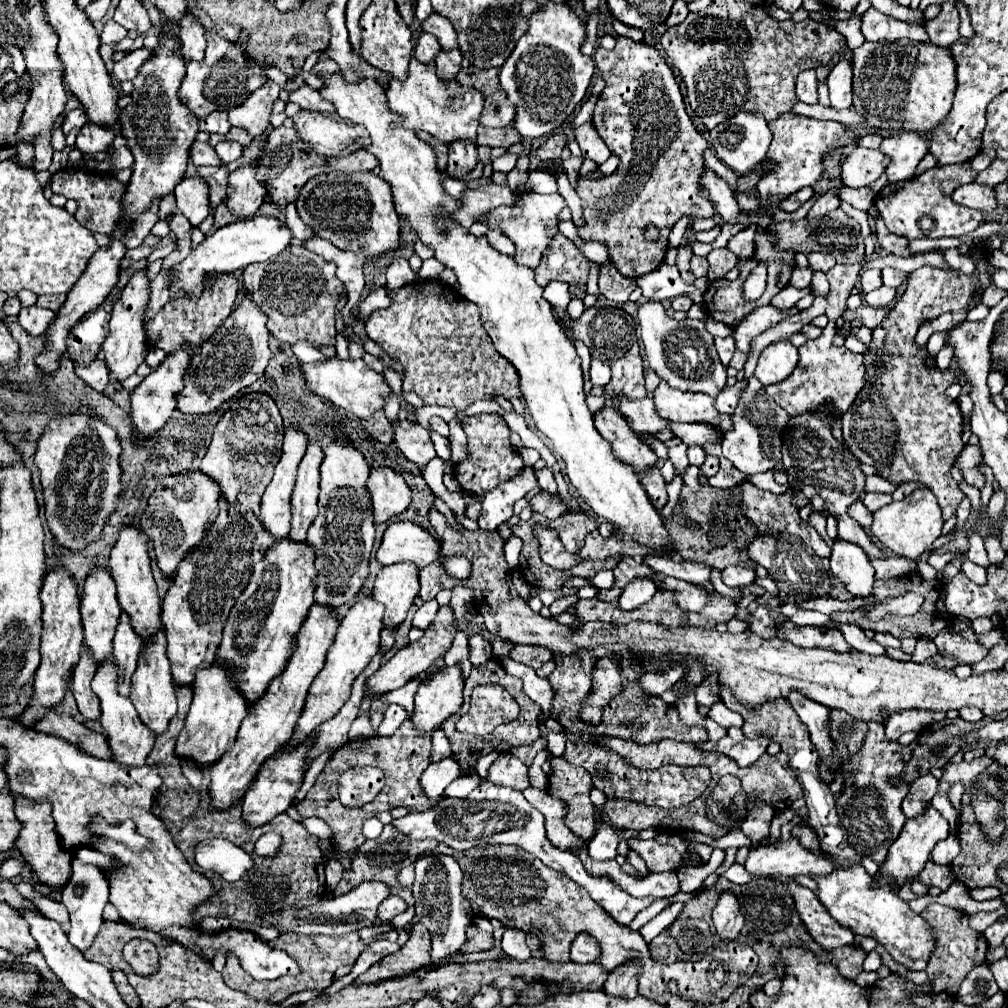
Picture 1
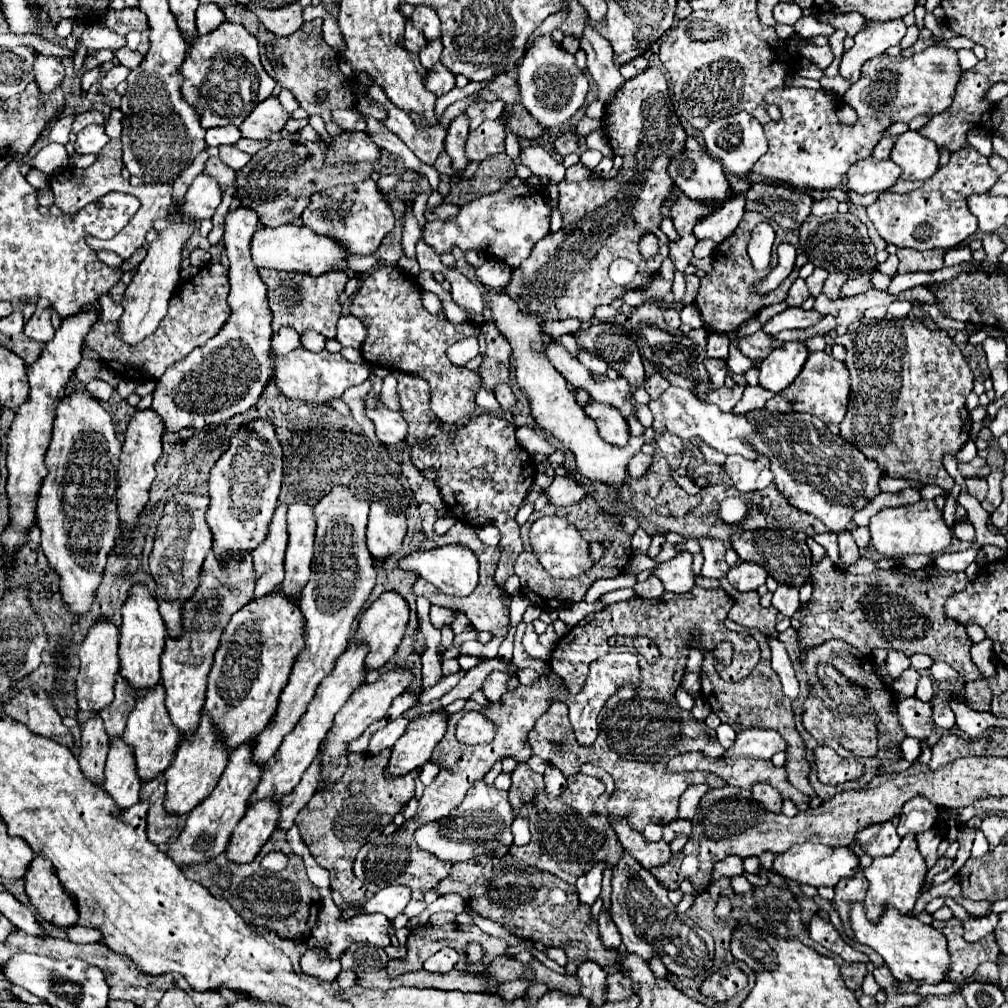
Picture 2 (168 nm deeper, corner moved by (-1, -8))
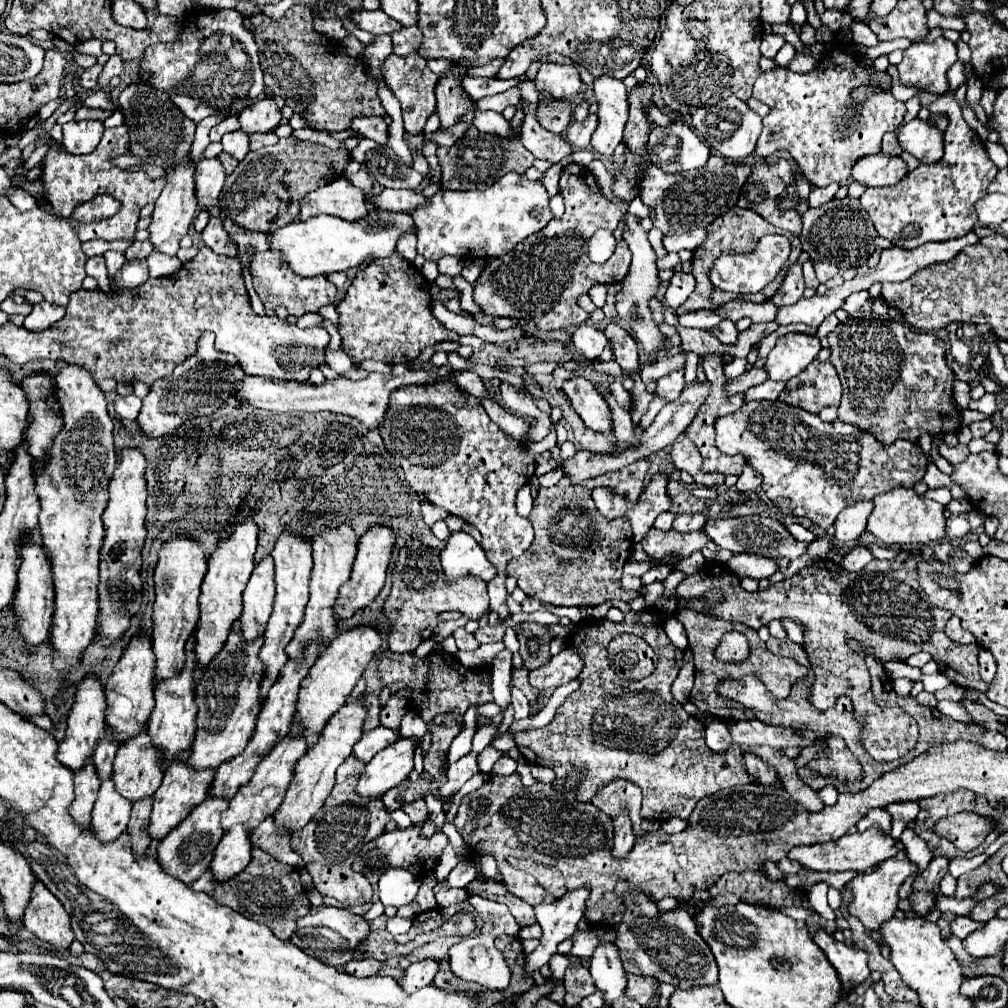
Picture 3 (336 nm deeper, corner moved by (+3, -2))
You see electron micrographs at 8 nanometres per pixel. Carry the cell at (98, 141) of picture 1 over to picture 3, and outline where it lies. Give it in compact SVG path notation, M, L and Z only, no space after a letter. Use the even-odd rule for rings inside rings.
M71 120L63 126L63 146L71 154L89 154L97 148L103 130L99 120Z

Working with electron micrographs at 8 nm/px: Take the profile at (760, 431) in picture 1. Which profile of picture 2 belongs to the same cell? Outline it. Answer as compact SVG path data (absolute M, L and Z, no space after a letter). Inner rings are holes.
M729 456L725 462L725 472L739 492L763 490L773 482L769 460L765 456L759 456L753 462L739 456Z

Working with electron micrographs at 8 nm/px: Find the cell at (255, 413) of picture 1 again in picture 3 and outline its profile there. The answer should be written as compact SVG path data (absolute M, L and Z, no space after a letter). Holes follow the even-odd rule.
M247 510L247 516L243 516L243 520L233 522L231 524L231 534L225 540L219 540L215 544L215 550L209 556L209 570L203 578L201 584L201 618L199 618L199 626L195 632L195 652L197 652L197 660L199 660L199 668L195 670L195 680L199 680L201 670L213 660L213 656L217 654L217 650L221 650L225 638L229 636L231 624L233 620L237 620L241 616L243 610L243 602L241 602L241 594L247 586L249 574L255 566L255 550L257 550L257 534L259 534L259 526L255 524L255 512Z

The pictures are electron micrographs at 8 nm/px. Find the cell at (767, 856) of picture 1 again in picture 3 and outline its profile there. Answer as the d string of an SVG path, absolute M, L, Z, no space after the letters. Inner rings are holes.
M877 826L865 830L865 832L855 832L855 834L845 834L839 840L831 840L831 842L823 842L823 844L811 844L811 846L795 846L789 850L787 858L793 862L799 862L803 868L815 870L815 872L863 872L879 862L883 862L885 858L893 856L895 850L895 840L889 834L881 834L877 830Z

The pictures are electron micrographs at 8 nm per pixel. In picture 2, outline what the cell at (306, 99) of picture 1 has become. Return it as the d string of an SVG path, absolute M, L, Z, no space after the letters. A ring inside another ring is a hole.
M335 110L335 112L333 112L333 118L335 118L335 122L337 122L341 128L345 128L345 130L349 130L349 132L363 132L363 130L367 130L365 118L359 116L359 114L353 112L353 110Z

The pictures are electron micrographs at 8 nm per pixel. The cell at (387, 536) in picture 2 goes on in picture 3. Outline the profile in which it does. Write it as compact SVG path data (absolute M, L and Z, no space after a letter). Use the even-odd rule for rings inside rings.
M381 524L371 526L359 538L359 552L357 552L357 558L355 558L355 564L353 564L351 580L341 586L341 594L339 594L339 600L337 600L337 606L335 606L337 616L341 620L343 618L351 618L355 614L355 610L365 608L365 606L369 606L375 600L375 596L379 594L379 590L385 584L385 576L387 576L391 554L393 554L393 546L395 546L393 530L387 528L387 526L381 526Z

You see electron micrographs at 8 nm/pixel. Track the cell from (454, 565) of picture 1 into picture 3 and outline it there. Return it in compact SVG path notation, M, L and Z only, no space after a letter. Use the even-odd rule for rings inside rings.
M451 532L445 548L439 552L439 560L443 566L443 576L449 582L455 582L463 576L479 576L489 582L497 570L487 560L485 550L475 542L467 532Z

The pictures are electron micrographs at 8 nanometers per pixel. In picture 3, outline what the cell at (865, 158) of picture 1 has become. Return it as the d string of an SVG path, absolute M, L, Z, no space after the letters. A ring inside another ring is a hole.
M873 154L859 158L851 170L851 178L863 186L893 186L907 174L907 164L901 156Z

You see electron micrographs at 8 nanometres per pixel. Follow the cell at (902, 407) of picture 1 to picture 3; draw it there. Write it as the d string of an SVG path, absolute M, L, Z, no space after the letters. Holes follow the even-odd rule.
M847 318L845 322L841 322L833 332L829 332L827 336L829 340L829 348L831 348L831 364L837 368L841 384L843 384L843 398L841 398L841 406L839 406L839 420L843 422L851 422L855 424L859 430L873 434L883 446L889 446L893 440L897 438L905 438L913 444L917 444L917 440L921 438L921 434L931 434L931 436L945 436L945 434L957 434L961 428L961 414L957 410L955 398L953 398L953 382L955 382L955 374L951 370L951 366L947 364L947 348L945 342L941 338L937 338L935 334L925 334L925 332L917 332L915 328L911 328L905 322L895 322L895 320L881 320L881 318Z

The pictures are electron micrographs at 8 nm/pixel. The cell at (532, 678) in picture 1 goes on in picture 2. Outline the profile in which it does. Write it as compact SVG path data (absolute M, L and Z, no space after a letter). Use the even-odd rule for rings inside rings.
M493 670L487 678L485 678L485 682L483 682L483 686L481 686L481 692L483 692L483 696L489 700L489 702L493 702L493 704L499 704L501 702L501 696L505 694L505 688L507 688L507 672L503 672L503 670Z

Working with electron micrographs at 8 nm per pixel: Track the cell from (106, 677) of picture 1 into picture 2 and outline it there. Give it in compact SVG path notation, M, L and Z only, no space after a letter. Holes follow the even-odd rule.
M115 738L111 742L103 788L115 800L115 806L119 812L139 802L141 782L135 770L133 750L121 738Z

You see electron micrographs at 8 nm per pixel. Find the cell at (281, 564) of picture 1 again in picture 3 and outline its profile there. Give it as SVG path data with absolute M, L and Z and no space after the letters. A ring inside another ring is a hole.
M235 620L221 652L217 652L211 664L203 670L195 688L195 698L199 704L197 734L191 756L187 760L195 770L215 770L221 762L241 754L253 736L259 712L263 708L263 700L259 696L261 682L265 678L265 666L259 658L261 646L263 636L255 638L253 642L243 642L241 620Z

